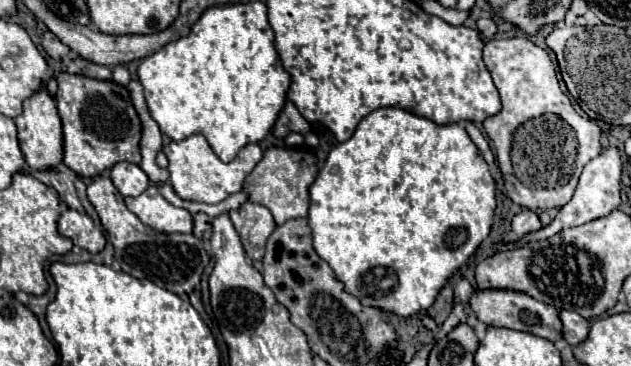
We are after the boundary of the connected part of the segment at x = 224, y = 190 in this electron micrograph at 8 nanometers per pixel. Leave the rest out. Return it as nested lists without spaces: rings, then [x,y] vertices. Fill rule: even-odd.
[[[194,134],[188,136],[180,142],[170,142],[164,148],[170,164],[168,164],[168,172],[170,172],[170,184],[174,188],[174,192],[182,198],[182,200],[190,200],[190,202],[206,202],[206,204],[218,204],[222,200],[226,200],[230,194],[238,192],[244,184],[244,178],[254,170],[254,166],[260,162],[262,154],[260,154],[260,146],[258,144],[246,144],[238,156],[232,162],[222,162],[212,148],[208,146],[206,138],[202,134]]]

